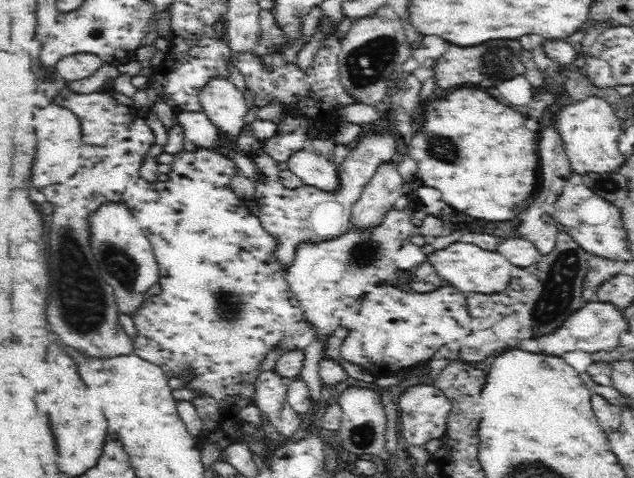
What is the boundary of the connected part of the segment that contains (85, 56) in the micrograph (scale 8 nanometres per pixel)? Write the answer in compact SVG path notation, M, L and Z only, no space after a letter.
M72 53L61 57L55 63L55 73L65 82L77 81L90 77L103 66L103 61L97 56L88 53Z

